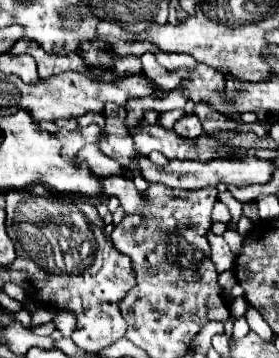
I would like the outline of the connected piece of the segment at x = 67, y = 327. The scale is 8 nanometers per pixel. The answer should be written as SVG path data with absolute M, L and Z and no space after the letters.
M57 312L53 324L65 338L70 337L76 324L75 315L72 312Z

